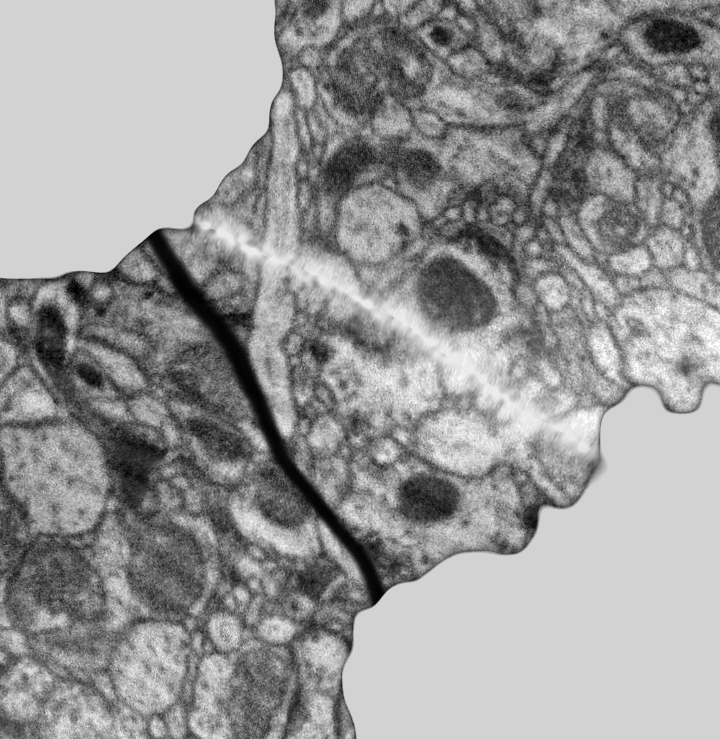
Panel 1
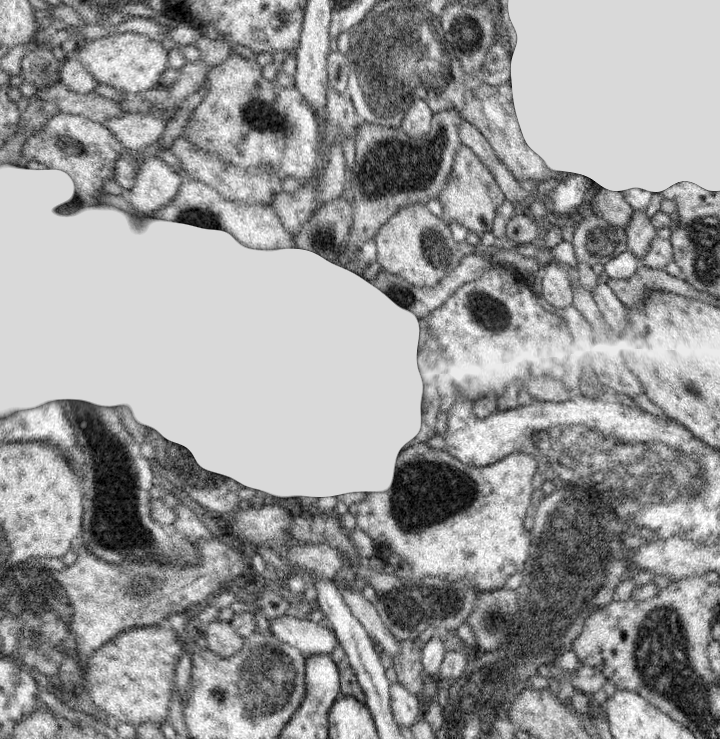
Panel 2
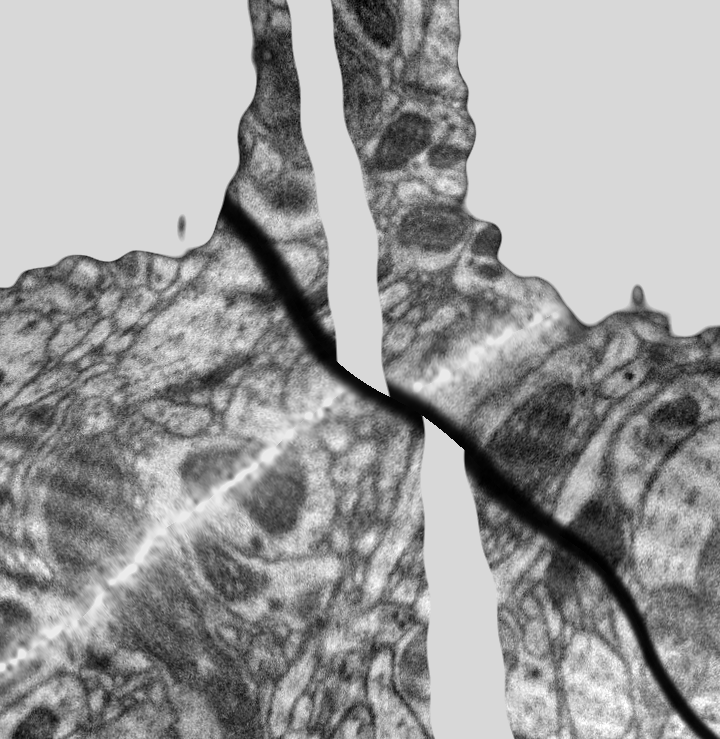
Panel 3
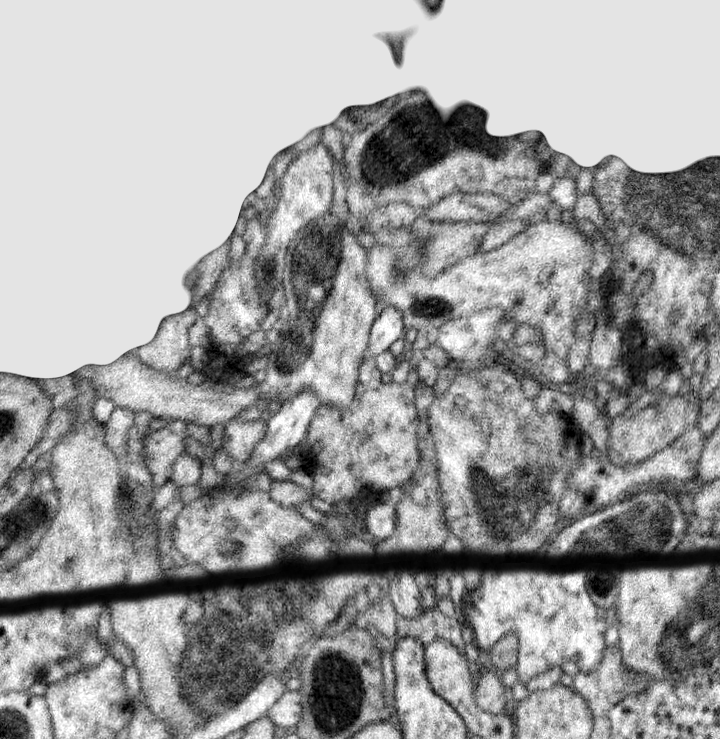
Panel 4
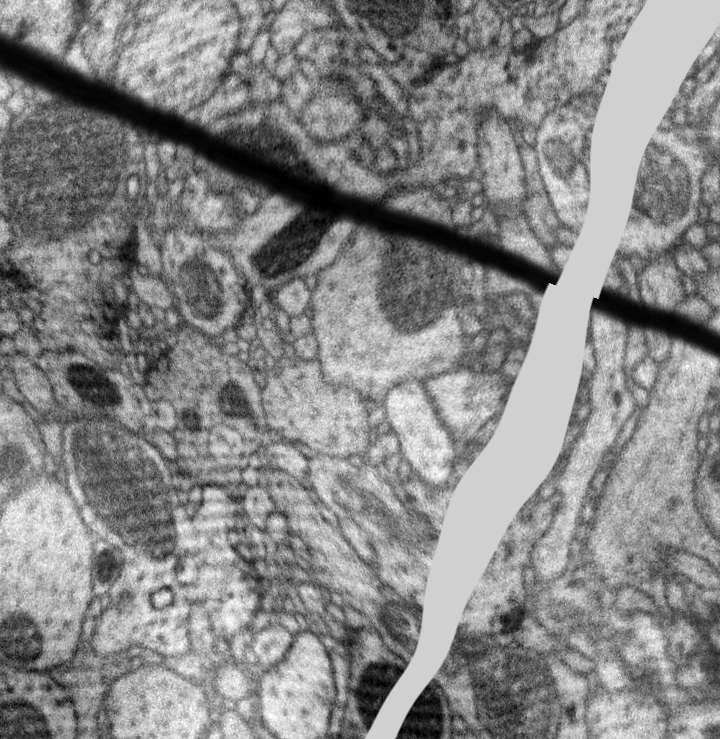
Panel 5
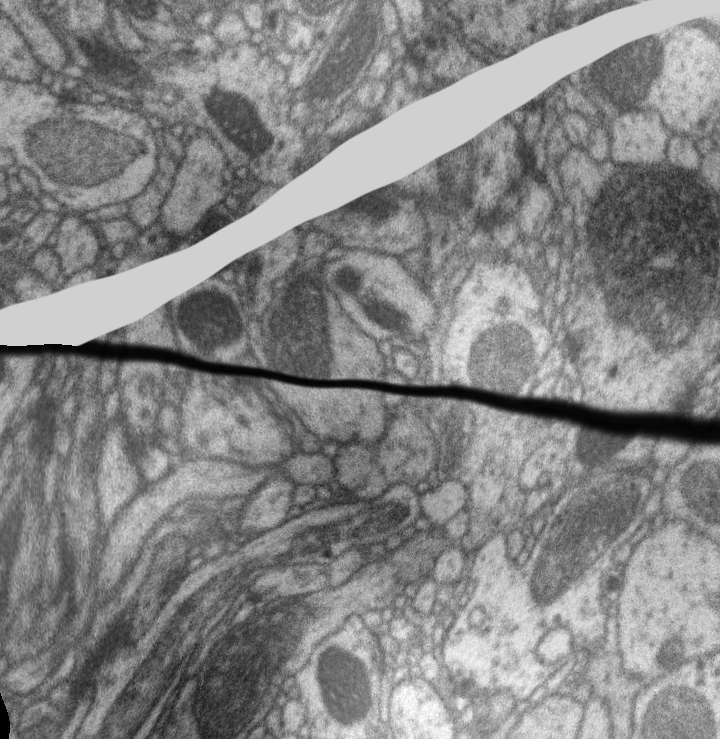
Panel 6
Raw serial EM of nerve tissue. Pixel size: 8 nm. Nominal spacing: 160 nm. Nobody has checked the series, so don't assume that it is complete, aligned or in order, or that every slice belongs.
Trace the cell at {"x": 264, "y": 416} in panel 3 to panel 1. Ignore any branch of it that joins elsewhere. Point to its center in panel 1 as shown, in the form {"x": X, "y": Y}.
{"x": 371, "y": 386}

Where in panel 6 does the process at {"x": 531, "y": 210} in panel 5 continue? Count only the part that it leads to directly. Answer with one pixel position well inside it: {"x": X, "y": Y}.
{"x": 145, "y": 212}

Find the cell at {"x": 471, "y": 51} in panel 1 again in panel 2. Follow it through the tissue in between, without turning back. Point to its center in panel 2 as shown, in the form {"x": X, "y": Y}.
{"x": 498, "y": 68}

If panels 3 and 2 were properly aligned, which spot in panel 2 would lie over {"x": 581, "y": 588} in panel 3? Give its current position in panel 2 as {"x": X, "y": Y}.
{"x": 169, "y": 607}

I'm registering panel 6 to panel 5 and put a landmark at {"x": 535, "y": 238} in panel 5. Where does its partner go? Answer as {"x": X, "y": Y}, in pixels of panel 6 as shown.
{"x": 169, "y": 212}

